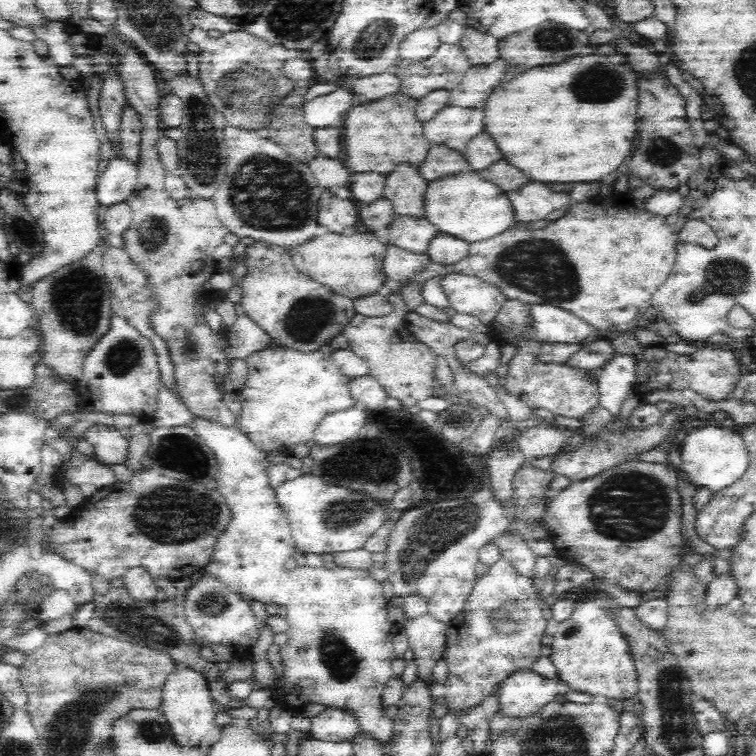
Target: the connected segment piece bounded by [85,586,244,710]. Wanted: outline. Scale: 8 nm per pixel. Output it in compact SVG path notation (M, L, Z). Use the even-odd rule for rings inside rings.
M110 587L106 594L94 594L92 618L86 622L88 630L102 632L106 636L116 636L118 640L126 640L132 644L153 648L170 655L175 664L191 665L207 677L212 698L217 706L223 708L240 708L244 706L244 698L234 698L230 692L230 683L222 677L216 660L202 648L202 642L192 625L188 622L182 604L182 594L167 600L136 600L125 587Z

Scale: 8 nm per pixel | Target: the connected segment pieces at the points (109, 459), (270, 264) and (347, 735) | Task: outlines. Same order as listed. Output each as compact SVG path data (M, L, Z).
M93 425L85 430L83 438L94 446L94 458L104 464L120 464L126 458L127 438L120 430L108 425Z
M255 241L248 243L246 251L248 274L241 285L242 309L244 309L245 316L250 317L250 320L253 320L263 332L266 332L271 341L278 343L279 347L302 352L316 351L324 344L330 344L337 335L342 334L347 322L356 315L352 299L339 296L308 276L297 272L290 255L284 251L284 248L277 244Z
M325 709L311 719L311 736L314 739L350 743L356 736L356 719L350 713Z

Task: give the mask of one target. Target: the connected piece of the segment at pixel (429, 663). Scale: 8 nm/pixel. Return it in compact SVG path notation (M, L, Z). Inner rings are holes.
M429 612L407 617L404 622L409 648L418 663L419 677L424 680L430 680L434 662L444 654L447 627Z

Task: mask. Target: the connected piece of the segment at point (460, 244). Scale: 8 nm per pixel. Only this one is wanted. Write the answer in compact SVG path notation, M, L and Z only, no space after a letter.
M437 231L428 242L427 255L430 261L442 265L454 265L468 256L469 242Z

